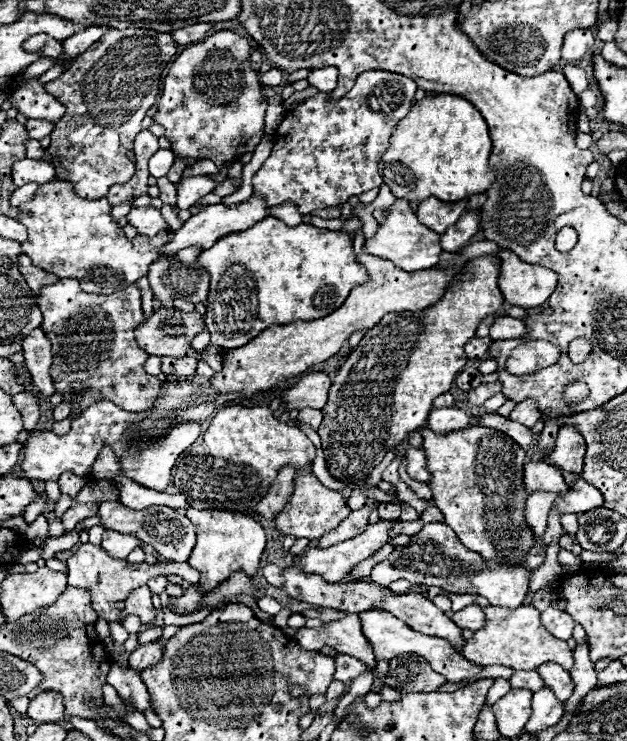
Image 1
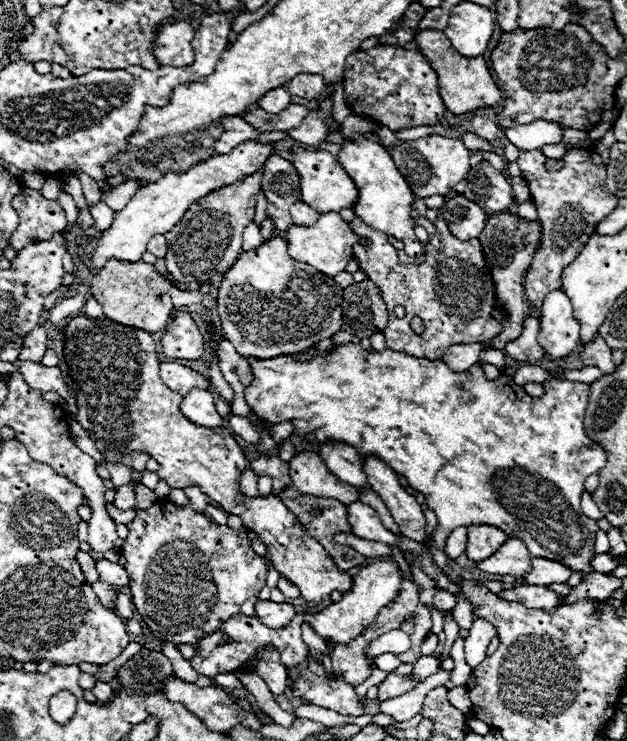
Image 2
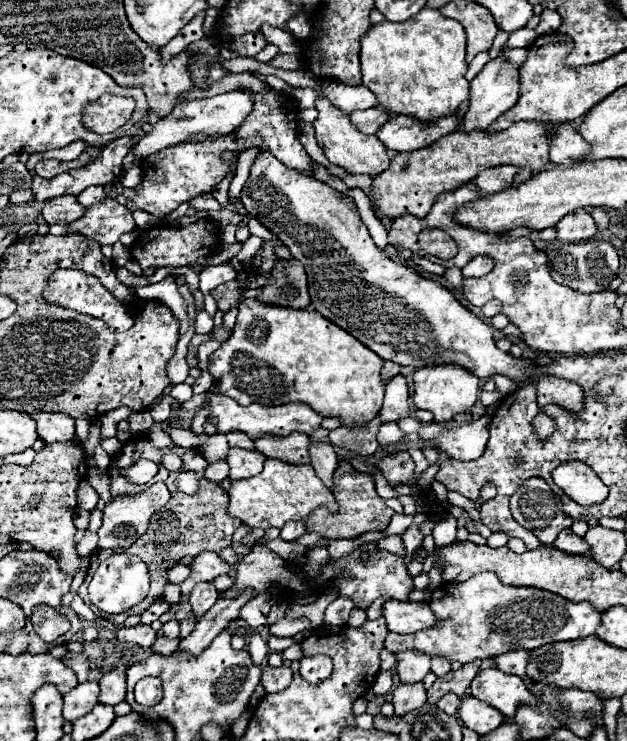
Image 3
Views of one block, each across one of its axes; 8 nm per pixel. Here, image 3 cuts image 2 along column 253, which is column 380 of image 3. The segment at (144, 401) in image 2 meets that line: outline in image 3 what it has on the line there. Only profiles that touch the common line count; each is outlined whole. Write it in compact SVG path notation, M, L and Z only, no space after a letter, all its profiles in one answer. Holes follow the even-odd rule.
M341 461L332 482L334 482L332 492L338 502L338 512L332 514L326 506L320 506L318 510L314 510L306 518L308 532L318 532L324 540L328 538L338 540L338 538L356 538L358 534L364 534L364 532L382 532L390 524L394 510L386 508L384 500L376 494L372 474L356 472L349 461Z

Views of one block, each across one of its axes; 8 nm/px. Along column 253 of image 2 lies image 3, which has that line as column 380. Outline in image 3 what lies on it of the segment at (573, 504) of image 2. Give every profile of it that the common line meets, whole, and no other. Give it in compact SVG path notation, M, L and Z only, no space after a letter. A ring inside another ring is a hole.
M246 298L238 306L232 336L212 354L208 372L216 378L224 396L230 396L246 406L280 406L288 402L304 402L324 416L342 418L344 424L366 424L382 410L386 386L380 380L382 364L384 360L378 358L378 354L362 346L362 342L346 334L346 330L334 326L334 322L326 320L316 310L294 310L288 306L272 306L256 298Z

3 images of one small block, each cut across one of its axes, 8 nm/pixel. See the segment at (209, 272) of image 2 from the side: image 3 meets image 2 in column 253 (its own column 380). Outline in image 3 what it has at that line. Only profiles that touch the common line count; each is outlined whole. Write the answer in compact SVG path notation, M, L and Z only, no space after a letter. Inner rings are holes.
M514 122L510 128L488 134L486 130L474 134L448 134L442 142L426 146L426 150L416 150L414 154L396 154L390 168L372 180L372 192L368 194L376 218L394 220L402 214L414 214L424 218L430 206L436 202L438 194L452 192L472 178L476 178L486 168L512 164L520 168L542 168L550 162L548 156L548 126L542 122Z

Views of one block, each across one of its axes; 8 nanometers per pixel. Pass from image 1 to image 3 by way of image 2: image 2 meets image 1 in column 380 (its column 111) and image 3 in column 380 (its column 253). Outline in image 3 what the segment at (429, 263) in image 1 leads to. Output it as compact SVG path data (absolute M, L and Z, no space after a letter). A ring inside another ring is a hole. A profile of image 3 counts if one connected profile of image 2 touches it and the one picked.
M318 102L316 106L318 110L318 118L314 120L314 130L316 130L316 140L320 144L320 148L324 150L326 158L344 168L348 174L368 174L368 176L378 176L380 172L384 172L390 164L390 158L386 154L386 148L382 146L382 142L378 142L376 136L368 136L368 134L360 134L348 120L348 114L342 114L342 110L330 106L330 102Z

